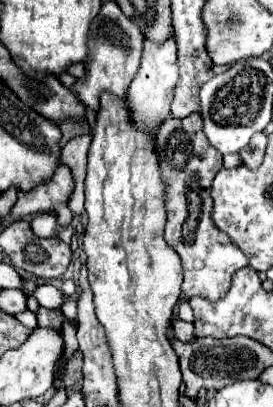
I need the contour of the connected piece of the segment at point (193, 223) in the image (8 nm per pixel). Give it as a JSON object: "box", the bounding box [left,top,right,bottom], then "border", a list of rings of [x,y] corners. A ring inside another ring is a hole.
{"box":[156,113,248,299],"border":[[[198,113],[184,119],[166,119],[156,133],[156,153],[160,157],[162,179],[168,183],[166,243],[178,251],[184,267],[182,293],[186,297],[204,295],[206,299],[220,299],[228,291],[236,269],[248,265],[248,257],[212,221],[210,183],[216,171],[222,169],[222,155],[208,143],[202,127],[204,123]],[[196,207],[198,213],[194,213]]]}

